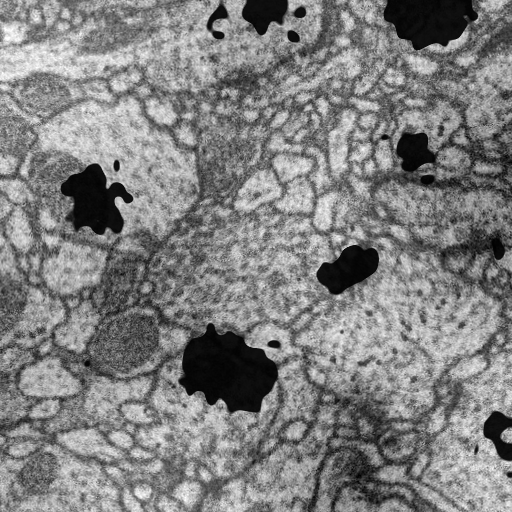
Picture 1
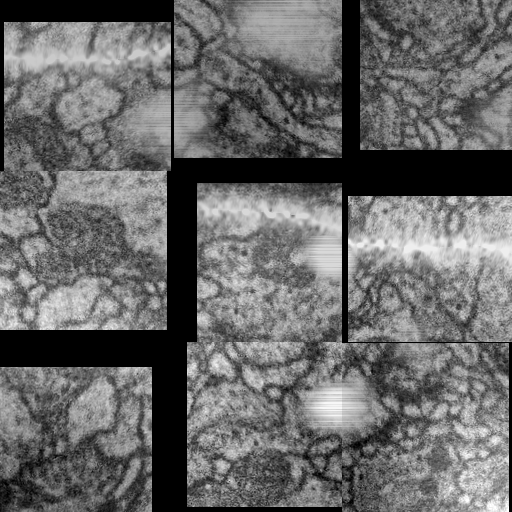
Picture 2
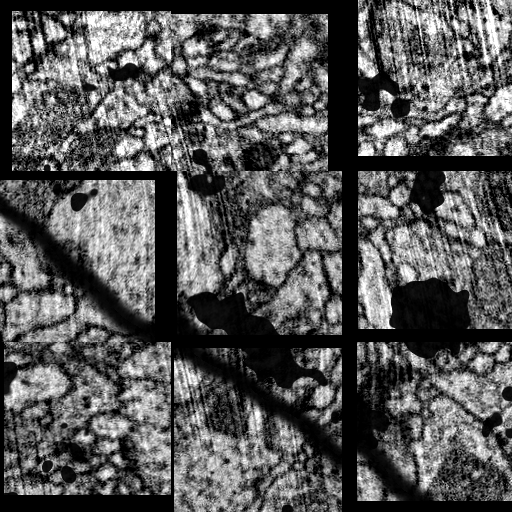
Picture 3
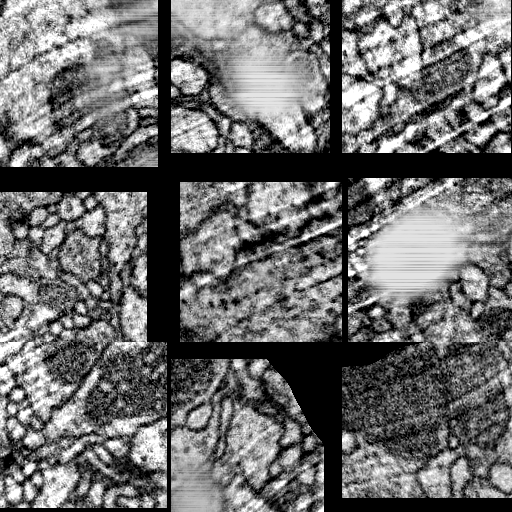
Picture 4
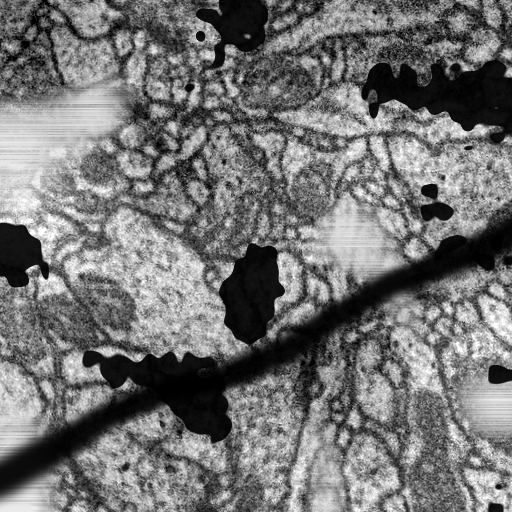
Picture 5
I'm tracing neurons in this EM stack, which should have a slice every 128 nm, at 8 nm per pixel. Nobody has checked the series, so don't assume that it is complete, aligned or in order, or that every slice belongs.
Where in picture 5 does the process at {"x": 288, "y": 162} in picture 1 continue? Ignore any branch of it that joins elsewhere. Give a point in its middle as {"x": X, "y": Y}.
{"x": 373, "y": 394}

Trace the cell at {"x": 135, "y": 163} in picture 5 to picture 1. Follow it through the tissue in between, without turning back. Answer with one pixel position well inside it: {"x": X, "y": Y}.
{"x": 160, "y": 112}

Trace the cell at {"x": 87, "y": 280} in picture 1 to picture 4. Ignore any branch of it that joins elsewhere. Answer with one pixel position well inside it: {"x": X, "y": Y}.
{"x": 190, "y": 130}

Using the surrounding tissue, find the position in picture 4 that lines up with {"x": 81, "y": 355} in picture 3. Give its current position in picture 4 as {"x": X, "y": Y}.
{"x": 215, "y": 79}

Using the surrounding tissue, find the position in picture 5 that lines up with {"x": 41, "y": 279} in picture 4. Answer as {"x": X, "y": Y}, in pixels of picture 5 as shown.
{"x": 340, "y": 171}

